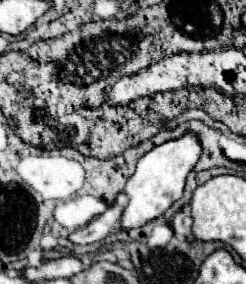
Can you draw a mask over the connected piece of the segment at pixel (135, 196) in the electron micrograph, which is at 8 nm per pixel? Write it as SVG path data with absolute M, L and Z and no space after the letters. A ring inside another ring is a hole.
M185 133L181 139L167 141L145 153L137 163L135 173L129 177L125 185L127 207L123 209L121 215L121 229L129 231L133 227L143 227L147 221L161 217L175 201L179 201L183 195L185 179L199 161L199 157L201 157L201 145L193 133Z

